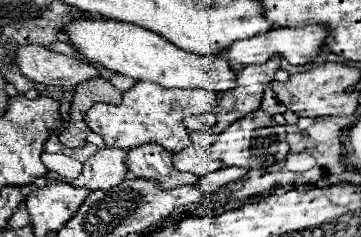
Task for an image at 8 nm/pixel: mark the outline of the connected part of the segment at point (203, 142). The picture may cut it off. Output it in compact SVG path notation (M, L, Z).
M194 131L194 133L190 133L190 139L192 139L190 147L172 155L174 167L178 171L188 171L198 177L218 171L222 167L220 161L214 161L212 157L208 157L208 147L216 141L216 135Z

